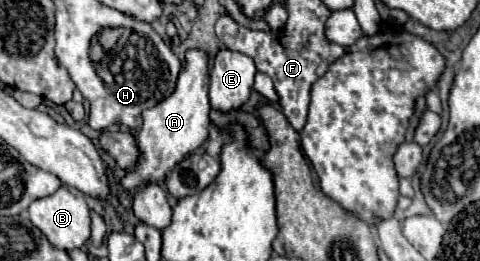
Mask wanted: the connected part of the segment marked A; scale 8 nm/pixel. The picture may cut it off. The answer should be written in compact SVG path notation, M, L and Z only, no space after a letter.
M188 50L186 52L186 68L178 76L176 90L170 98L162 100L162 104L156 104L154 108L142 112L142 128L136 134L136 146L138 146L138 162L132 170L126 172L126 176L120 180L122 188L126 192L138 190L146 184L160 184L166 180L168 172L184 160L188 154L198 150L206 138L210 128L210 104L208 104L208 58L202 50Z

